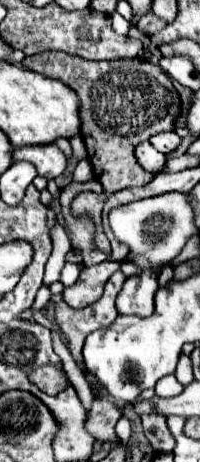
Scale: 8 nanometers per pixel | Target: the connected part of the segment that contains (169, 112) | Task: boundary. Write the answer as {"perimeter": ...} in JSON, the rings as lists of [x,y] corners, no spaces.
{"perimeter":[[[41,52],[27,56],[23,64],[29,70],[67,84],[79,96],[81,136],[87,146],[95,178],[105,184],[105,192],[111,194],[121,188],[143,186],[149,182],[139,180],[139,170],[143,168],[137,164],[133,150],[149,136],[163,130],[173,130],[173,120],[179,114],[179,96],[171,84],[171,78],[157,64],[151,64],[149,60],[139,62],[137,58],[89,62],[67,52]]]}

